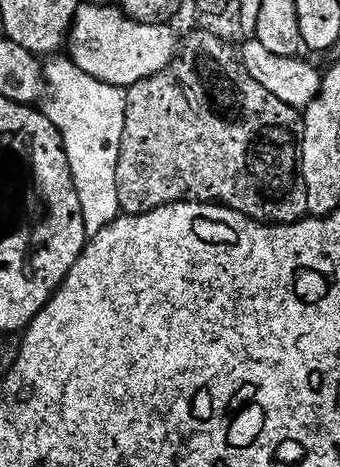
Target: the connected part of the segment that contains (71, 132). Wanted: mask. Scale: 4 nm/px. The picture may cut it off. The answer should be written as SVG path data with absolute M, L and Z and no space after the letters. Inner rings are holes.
M58 60L47 61L50 63L44 66L44 86L48 91L44 113L62 137L74 187L80 196L86 232L93 236L106 230L120 217L122 205L116 192L116 168L124 136L126 90L120 86L108 86L80 72L69 60L54 61Z

